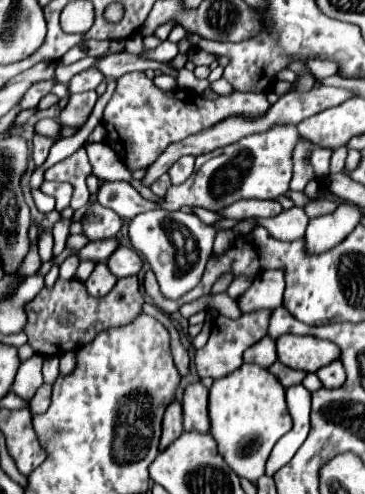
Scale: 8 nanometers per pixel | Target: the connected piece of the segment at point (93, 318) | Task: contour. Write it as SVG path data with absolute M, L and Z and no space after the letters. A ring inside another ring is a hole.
M137 275L119 279L111 293L107 293L105 297L91 297L79 279L57 279L51 289L41 289L41 293L27 303L27 325L23 327L23 331L29 337L27 343L37 355L61 357L67 351L81 349L109 327L129 325L141 313L143 303L145 299L141 295Z

